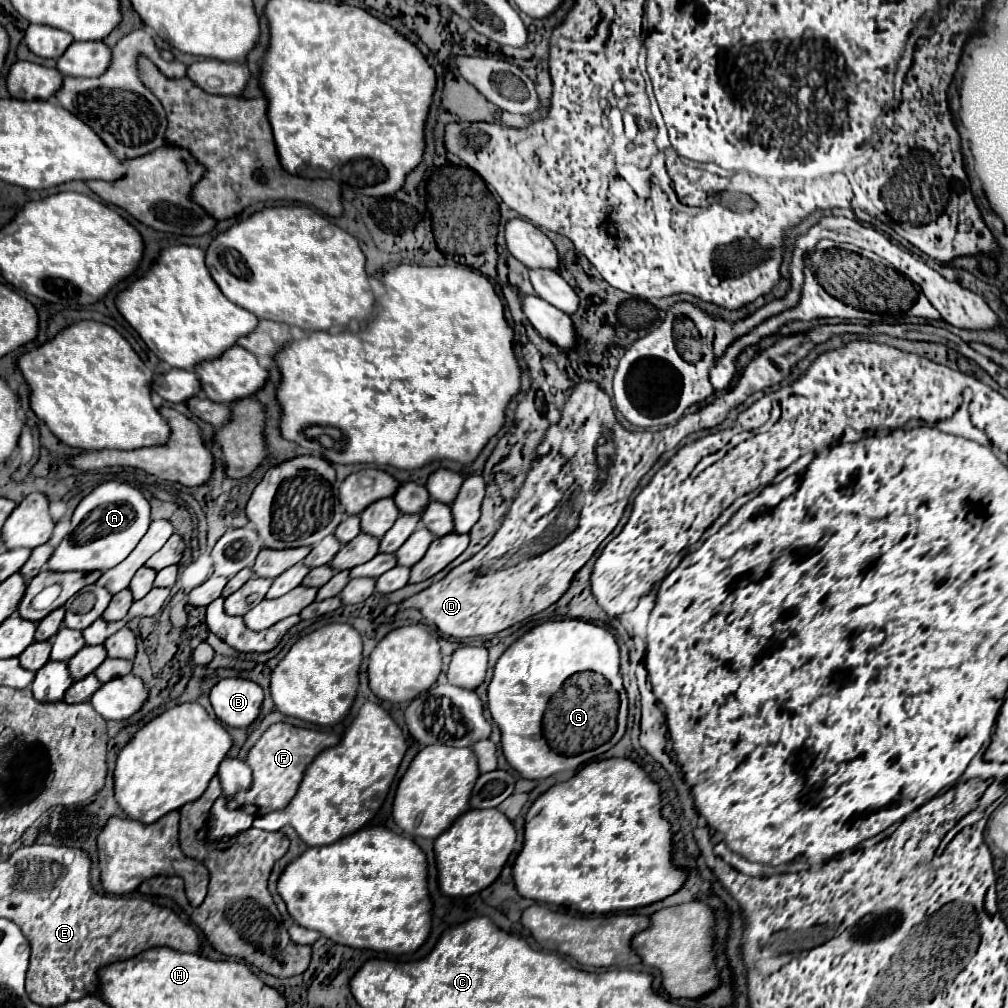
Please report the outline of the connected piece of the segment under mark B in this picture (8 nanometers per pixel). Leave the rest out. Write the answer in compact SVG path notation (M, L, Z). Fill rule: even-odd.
M224 678L210 692L212 708L222 724L244 728L250 726L262 708L262 688L246 678Z

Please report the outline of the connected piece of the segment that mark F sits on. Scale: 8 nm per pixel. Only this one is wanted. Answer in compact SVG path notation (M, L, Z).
M286 722L272 724L246 756L246 764L252 768L254 780L248 792L240 792L234 796L234 800L240 804L240 810L256 816L260 812L272 812L284 808L290 802L290 798L296 794L304 770L314 760L314 756L318 756L322 750L330 746L336 746L338 742L340 738L334 732L322 732L320 736L318 730L298 728Z

